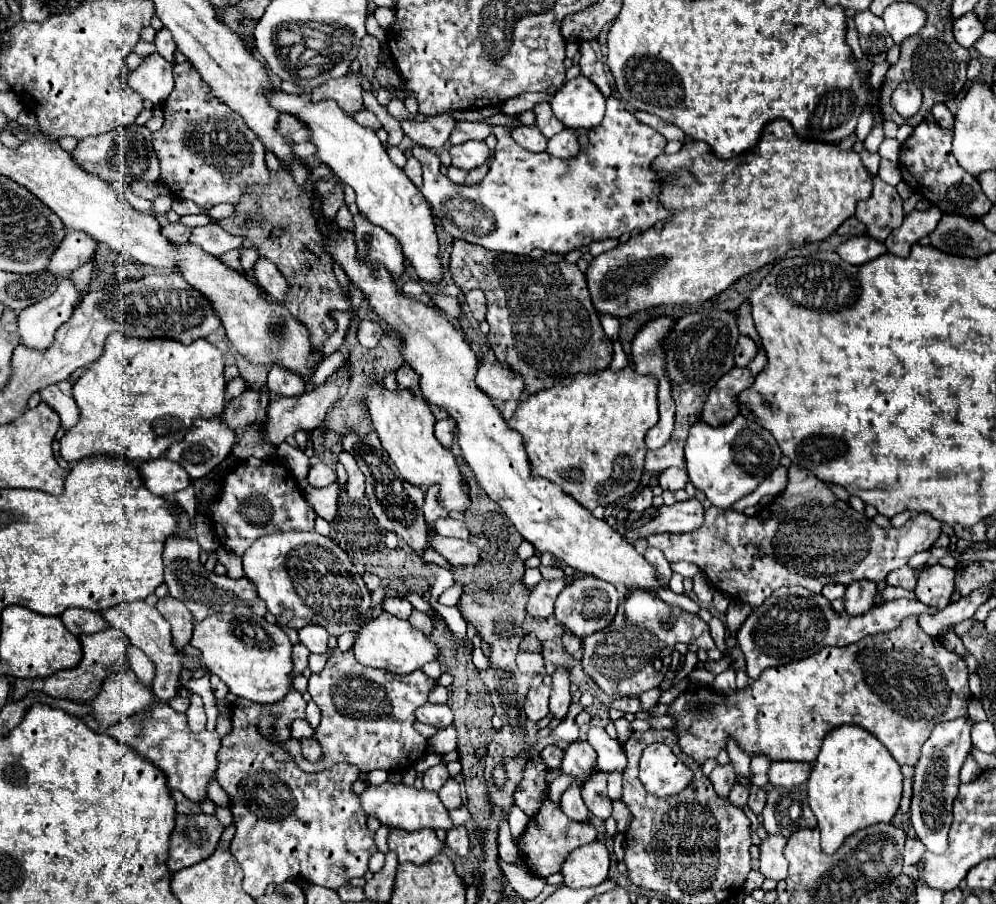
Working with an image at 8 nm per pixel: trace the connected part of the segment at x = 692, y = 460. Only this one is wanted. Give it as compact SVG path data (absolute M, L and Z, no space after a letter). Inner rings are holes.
M737 415L723 427L707 427L703 421L691 427L685 443L685 465L691 483L715 507L729 509L741 497L753 493L757 485L779 465L781 451L775 437L767 429L759 429L755 421Z

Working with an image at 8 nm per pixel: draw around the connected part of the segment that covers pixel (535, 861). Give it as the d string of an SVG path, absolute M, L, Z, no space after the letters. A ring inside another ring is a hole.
M551 805L551 811L545 811L545 829L543 831L525 831L525 835L519 839L519 845L527 859L527 869L533 875L545 879L561 869L563 861L567 859L567 855L573 849L577 849L593 839L597 839L597 831L593 829L591 823L575 823L575 821L567 819L567 815L559 809L559 805Z

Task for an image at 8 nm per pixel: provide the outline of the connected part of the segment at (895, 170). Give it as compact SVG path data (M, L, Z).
M884 159L881 160L877 175L889 185L897 185L901 181L901 171L899 171L898 163L887 159L885 161Z

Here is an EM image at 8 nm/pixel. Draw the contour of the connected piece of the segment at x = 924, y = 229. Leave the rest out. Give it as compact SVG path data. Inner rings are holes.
M933 205L927 211L911 211L909 215L905 215L903 225L891 231L891 235L885 239L887 251L897 257L907 257L911 245L927 237L937 227L941 215L943 213L939 211L939 207Z

